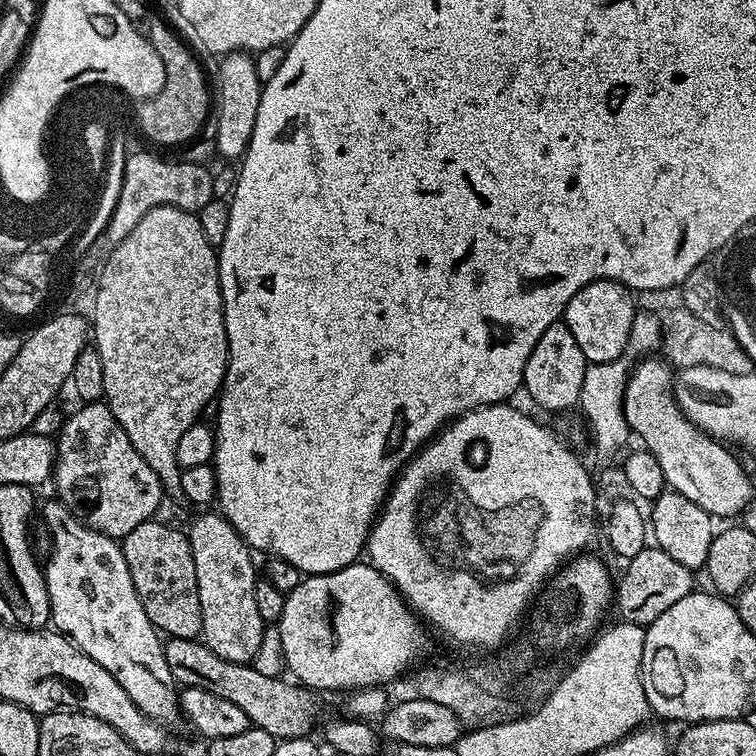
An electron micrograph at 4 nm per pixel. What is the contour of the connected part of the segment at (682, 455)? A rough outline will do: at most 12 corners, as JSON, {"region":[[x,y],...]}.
{"region":[[643,360],[625,425],[665,485],[713,518],[739,517],[751,478],[684,417],[673,369]]}

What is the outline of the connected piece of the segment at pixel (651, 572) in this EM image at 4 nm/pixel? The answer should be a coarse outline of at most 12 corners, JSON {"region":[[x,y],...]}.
{"region":[[646,546],[614,584],[614,612],[650,625],[694,591],[693,569]]}

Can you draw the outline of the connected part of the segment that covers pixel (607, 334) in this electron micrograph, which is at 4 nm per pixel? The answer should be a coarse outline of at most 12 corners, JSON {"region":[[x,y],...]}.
{"region":[[595,280],[562,322],[589,364],[627,353],[631,288]]}

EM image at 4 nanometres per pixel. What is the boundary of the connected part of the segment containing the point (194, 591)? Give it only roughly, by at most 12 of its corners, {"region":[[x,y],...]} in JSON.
{"region":[[153,518],[123,536],[134,590],[168,638],[202,630],[187,535]]}

